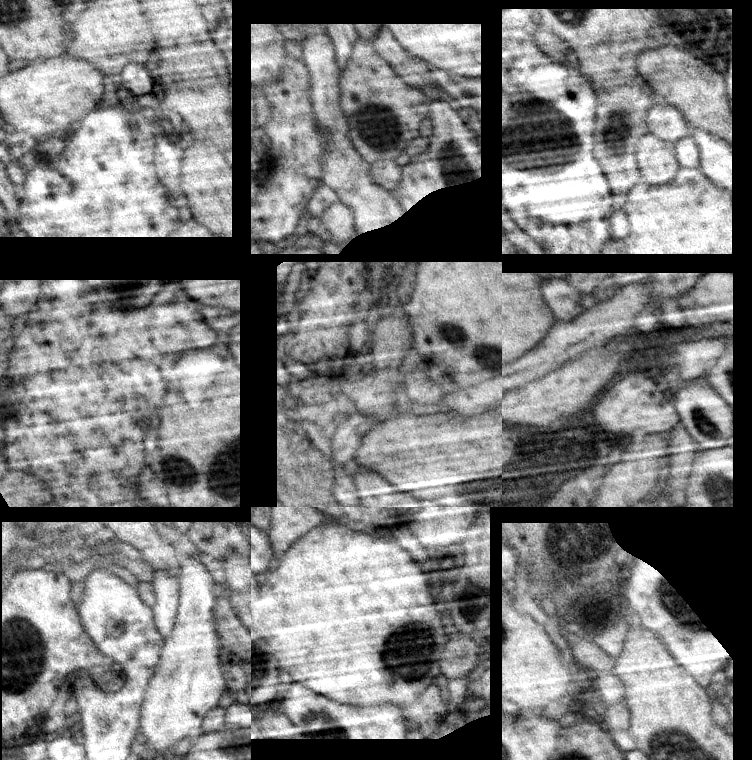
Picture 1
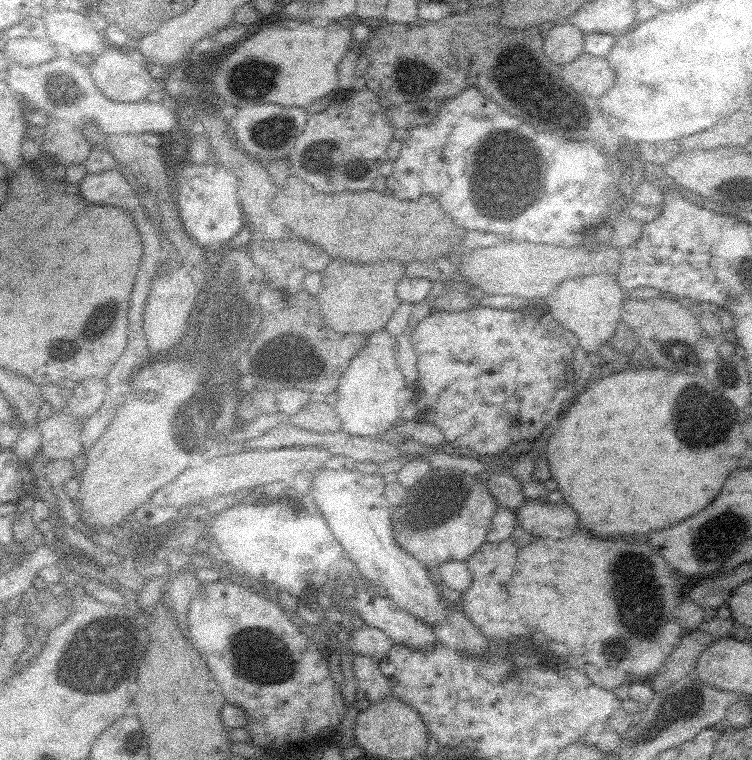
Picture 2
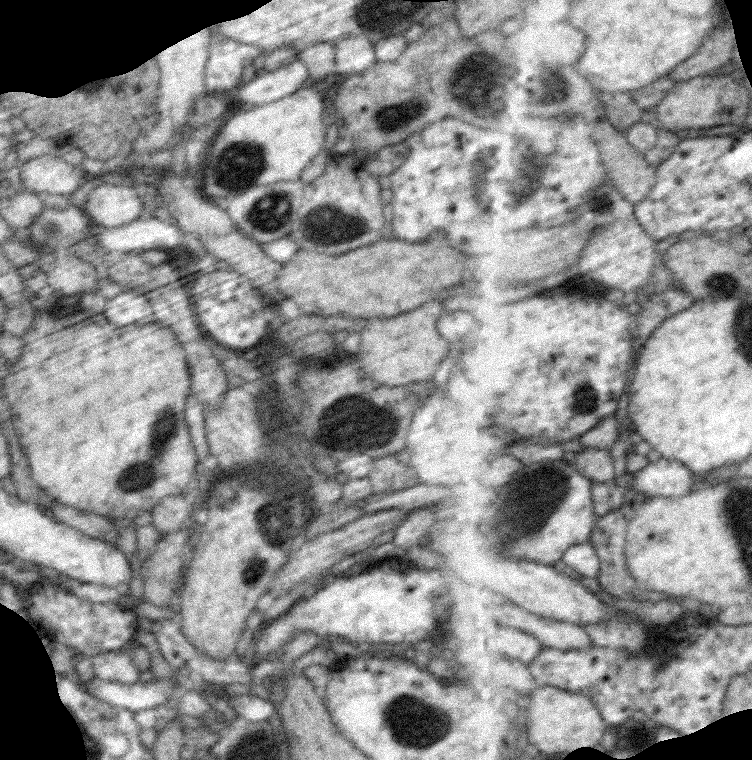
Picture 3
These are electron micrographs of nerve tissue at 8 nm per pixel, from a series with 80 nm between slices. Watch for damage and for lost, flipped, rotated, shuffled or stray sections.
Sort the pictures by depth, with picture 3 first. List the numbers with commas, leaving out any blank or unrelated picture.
3, 2, 1

